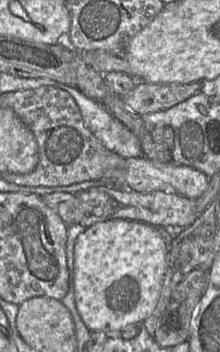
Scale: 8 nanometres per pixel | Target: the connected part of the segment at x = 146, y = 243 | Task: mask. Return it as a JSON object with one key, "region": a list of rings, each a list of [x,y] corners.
{"region":[[[109,219],[98,222],[86,228],[76,239],[74,248],[74,286],[75,302],[79,315],[87,328],[91,331],[104,331],[106,333],[119,332],[131,324],[142,324],[154,311],[160,296],[162,282],[168,264],[169,249],[157,227],[150,224],[127,219]]]}

